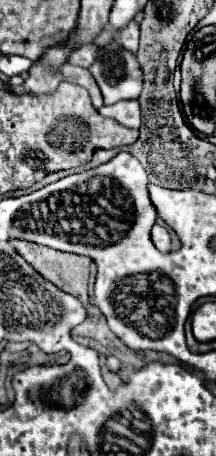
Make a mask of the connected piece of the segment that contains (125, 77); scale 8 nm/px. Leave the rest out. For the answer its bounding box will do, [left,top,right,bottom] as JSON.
[88,40,142,104]

